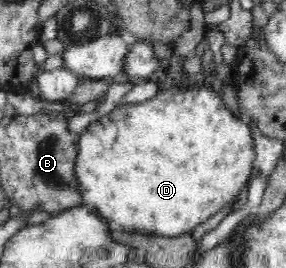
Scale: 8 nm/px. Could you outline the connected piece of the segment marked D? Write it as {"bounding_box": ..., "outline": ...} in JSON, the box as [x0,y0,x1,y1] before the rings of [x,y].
{"bounding_box":[75,83,255,237],"outline":[[[199,83],[161,89],[142,102],[115,107],[91,122],[78,137],[79,155],[75,169],[84,193],[82,204],[96,207],[107,222],[127,226],[139,233],[166,237],[190,233],[237,200],[252,181],[255,169],[251,123],[247,118],[239,119],[217,91]]]}

